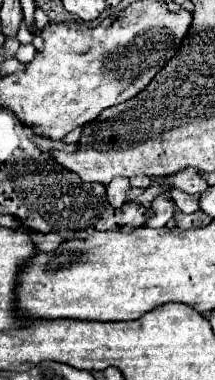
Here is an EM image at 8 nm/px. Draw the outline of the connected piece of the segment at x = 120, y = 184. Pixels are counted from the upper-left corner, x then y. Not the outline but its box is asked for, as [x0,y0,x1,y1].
[106,177,130,207]

